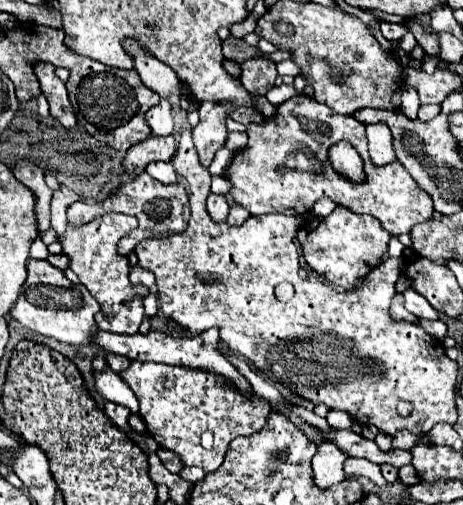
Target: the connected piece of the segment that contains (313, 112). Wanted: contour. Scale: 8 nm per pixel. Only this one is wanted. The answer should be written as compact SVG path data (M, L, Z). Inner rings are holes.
M295 96L277 106L277 112L265 118L263 124L247 126L249 142L245 148L233 154L225 176L233 182L231 198L235 204L247 208L251 216L261 216L269 212L279 212L287 216L305 214L313 208L315 200L329 198L339 206L349 208L357 214L369 214L379 218L381 226L393 236L409 234L415 224L421 224L433 214L431 196L417 186L411 174L403 164L393 162L391 166L375 166L367 152L365 126L351 116L341 116L329 106L317 102L309 96ZM347 140L361 154L365 162L367 182L353 184L337 176L327 158L331 144ZM299 154L309 154L311 158L299 158ZM307 160L309 166L301 168L301 162Z

